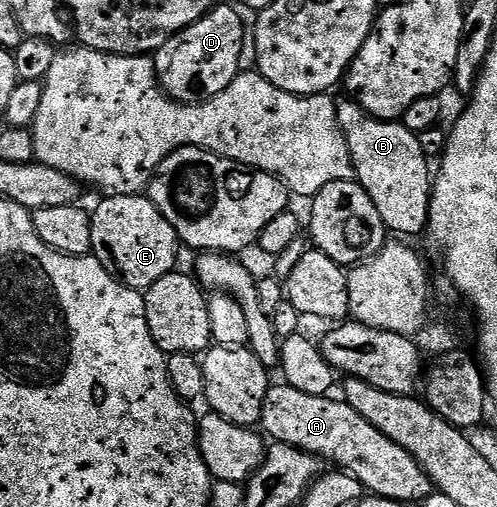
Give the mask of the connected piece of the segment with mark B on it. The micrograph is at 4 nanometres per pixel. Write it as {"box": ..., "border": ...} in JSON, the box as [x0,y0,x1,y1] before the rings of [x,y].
{"box":[337,100,432,234],"border":[[[353,100],[337,103],[340,128],[350,149],[356,181],[372,196],[376,212],[384,220],[387,231],[398,234],[418,234],[427,229],[430,221],[430,191],[432,162],[427,158],[418,135],[401,121],[385,122],[371,118]]]}

